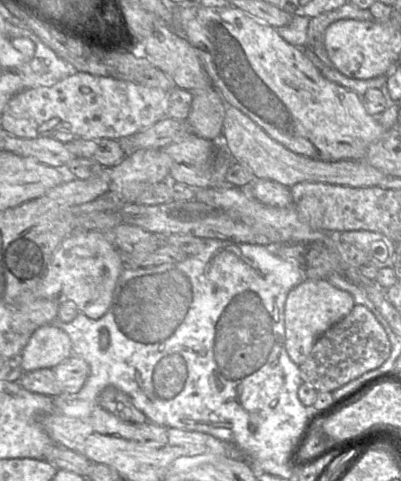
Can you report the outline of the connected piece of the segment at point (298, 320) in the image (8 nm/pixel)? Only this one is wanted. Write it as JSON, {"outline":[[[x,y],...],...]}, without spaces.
{"outline":[[[304,279],[290,290],[285,302],[285,348],[290,359],[301,365],[317,339],[347,316],[354,306],[353,296],[331,285],[327,279]]]}

